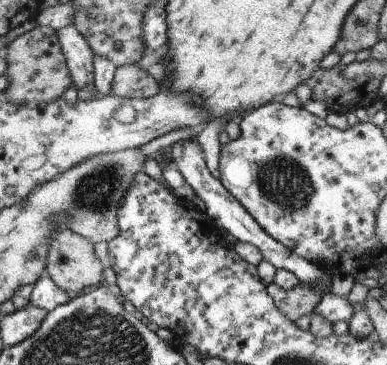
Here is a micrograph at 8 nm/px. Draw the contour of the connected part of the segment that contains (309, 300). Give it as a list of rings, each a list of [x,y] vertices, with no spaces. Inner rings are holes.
[[[275,283],[265,285],[266,295],[272,299],[276,309],[284,313],[286,319],[296,321],[302,315],[308,315],[320,301],[320,293],[312,285],[300,286],[294,288],[290,293],[278,287]]]

